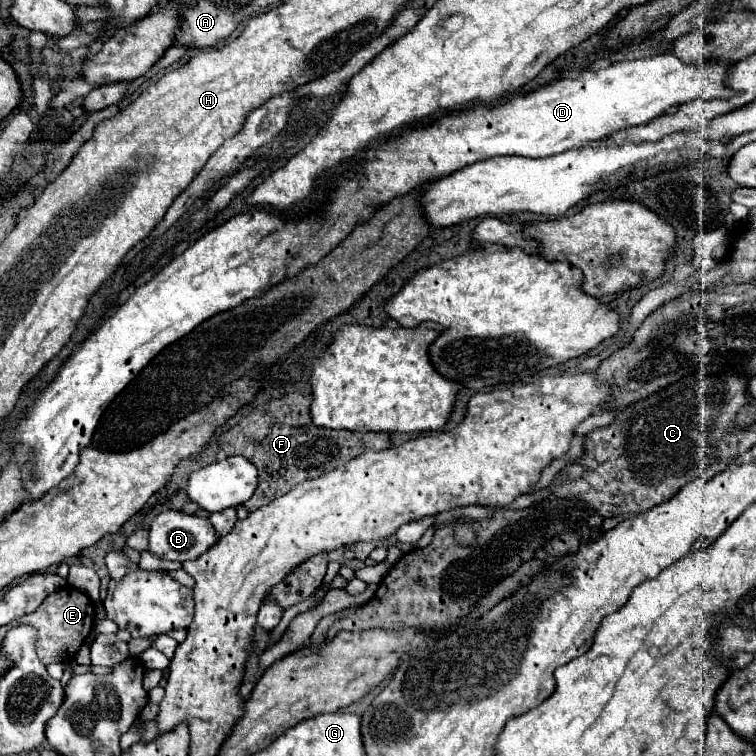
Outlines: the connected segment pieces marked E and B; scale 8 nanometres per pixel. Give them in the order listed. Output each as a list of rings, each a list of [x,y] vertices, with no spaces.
[[[63,587],[51,593],[31,615],[27,615],[27,625],[37,629],[35,651],[45,665],[51,663],[65,663],[73,661],[83,641],[89,637],[95,621],[95,607],[93,601],[75,587]]]
[[[163,511],[159,513],[149,529],[149,553],[167,561],[189,561],[199,557],[207,547],[215,545],[217,533],[207,519],[195,515],[185,515],[181,511]]]

